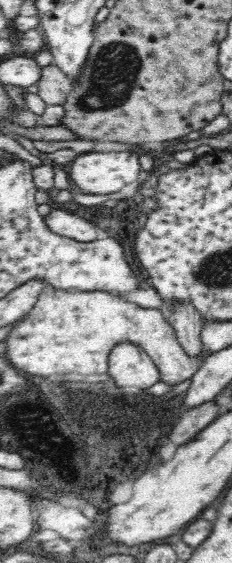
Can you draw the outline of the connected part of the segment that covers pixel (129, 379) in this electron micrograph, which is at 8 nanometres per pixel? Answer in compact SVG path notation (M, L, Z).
M131 341L117 343L111 349L108 376L119 387L147 390L160 381L160 374L151 357Z

